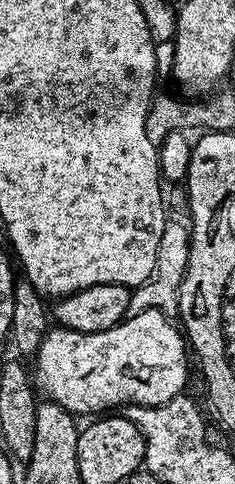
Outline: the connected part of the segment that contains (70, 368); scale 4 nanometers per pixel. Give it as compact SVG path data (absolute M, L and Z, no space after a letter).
M161 311L132 315L102 333L78 333L57 326L36 350L34 387L44 391L45 400L62 405L74 417L96 417L107 412L107 407L157 407L185 390L188 359L190 363L181 328Z

